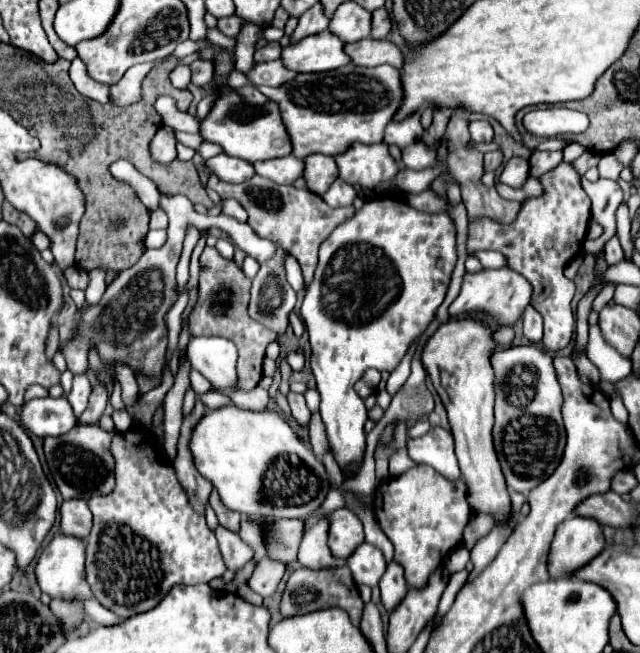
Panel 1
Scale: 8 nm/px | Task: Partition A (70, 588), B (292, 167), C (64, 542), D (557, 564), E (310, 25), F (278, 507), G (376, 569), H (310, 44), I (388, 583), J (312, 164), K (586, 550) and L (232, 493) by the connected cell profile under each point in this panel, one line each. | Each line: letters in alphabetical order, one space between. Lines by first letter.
A C
B
D K
E
F L
G
H
I
J

